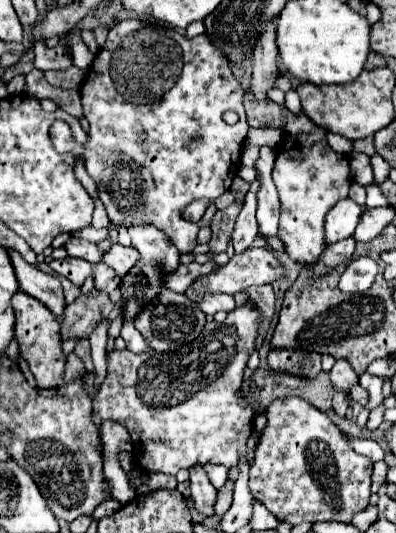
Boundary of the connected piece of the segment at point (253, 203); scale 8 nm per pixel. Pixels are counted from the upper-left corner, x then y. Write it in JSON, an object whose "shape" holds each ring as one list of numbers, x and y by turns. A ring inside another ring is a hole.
{"shape":[[258,178,250,184,250,190,244,198,244,208,236,218,234,234,232,234,232,244,234,250,240,254,250,248,252,240,258,236,258,224,256,224,256,206,258,206]]}

